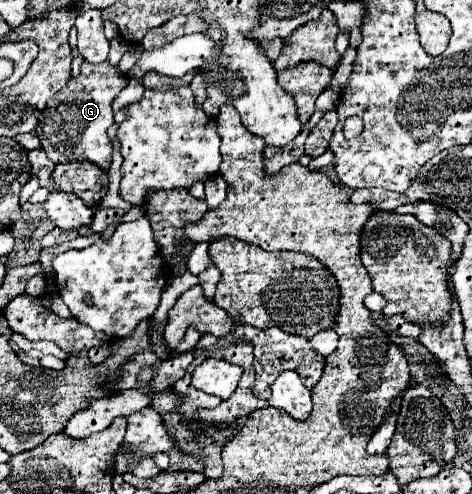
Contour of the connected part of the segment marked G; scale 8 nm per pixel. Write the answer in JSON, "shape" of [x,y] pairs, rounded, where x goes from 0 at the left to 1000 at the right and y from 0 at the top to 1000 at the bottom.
{"shape":[[[231,121],[214,130],[176,126],[172,150],[163,158],[146,158],[138,178],[100,206],[100,219],[87,227],[74,267],[87,283],[91,304],[117,332],[146,328],[150,320],[180,320],[201,328],[218,344],[235,336],[239,291],[227,275],[227,259],[239,251],[235,211],[248,190],[269,174],[269,166],[269,154],[261,154],[252,138],[239,134]]]}

